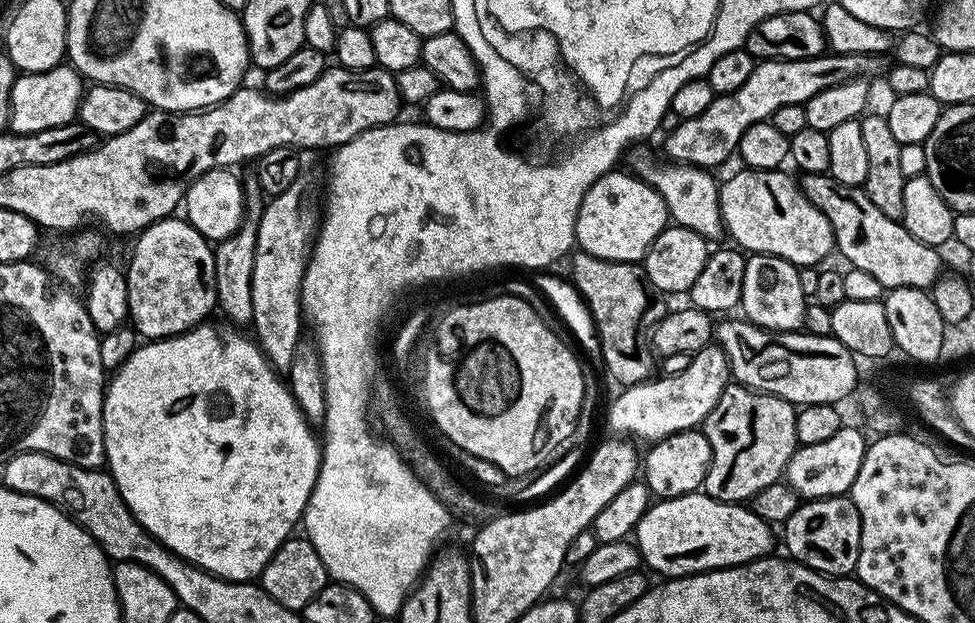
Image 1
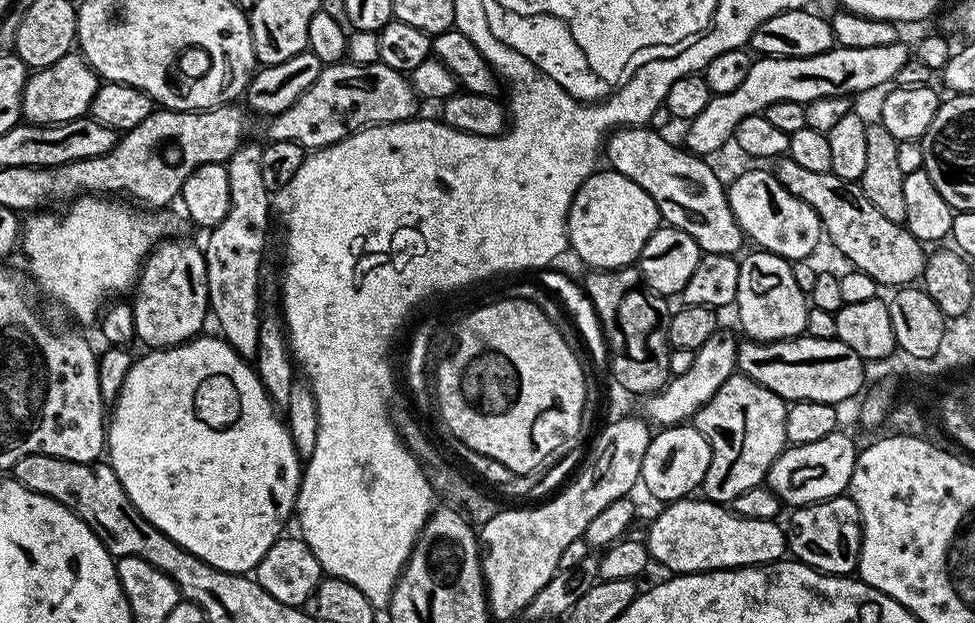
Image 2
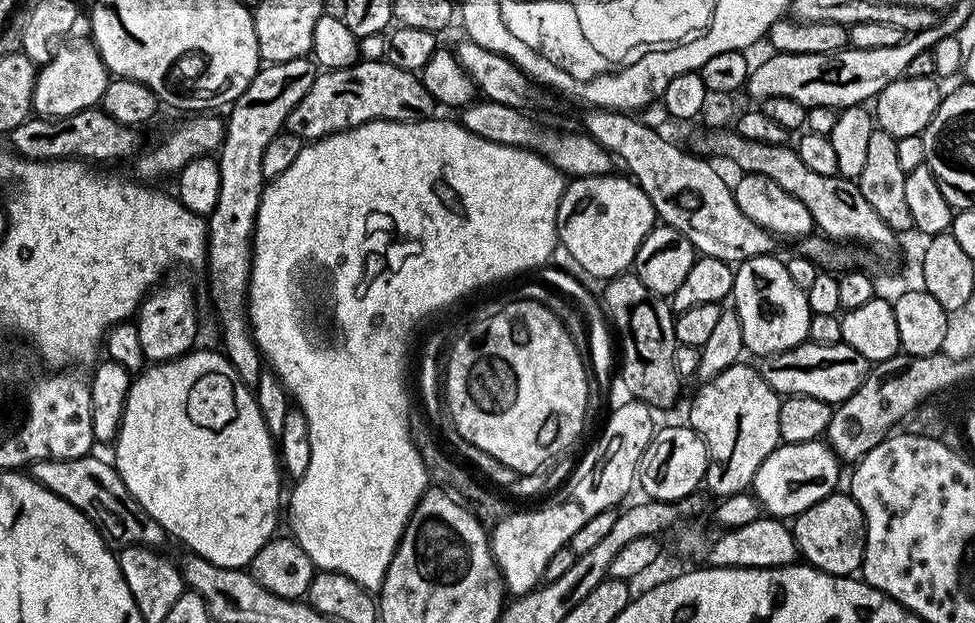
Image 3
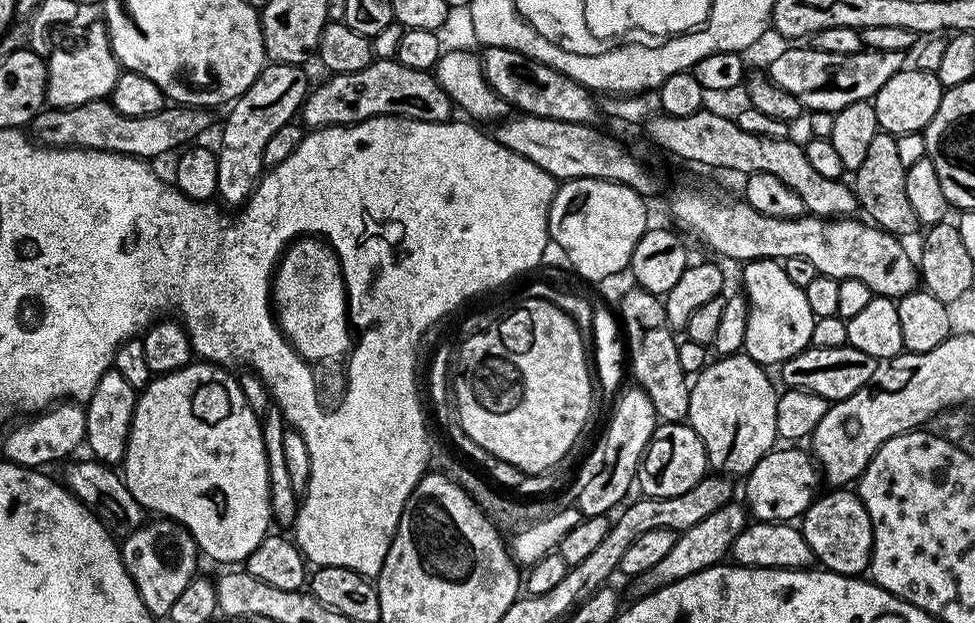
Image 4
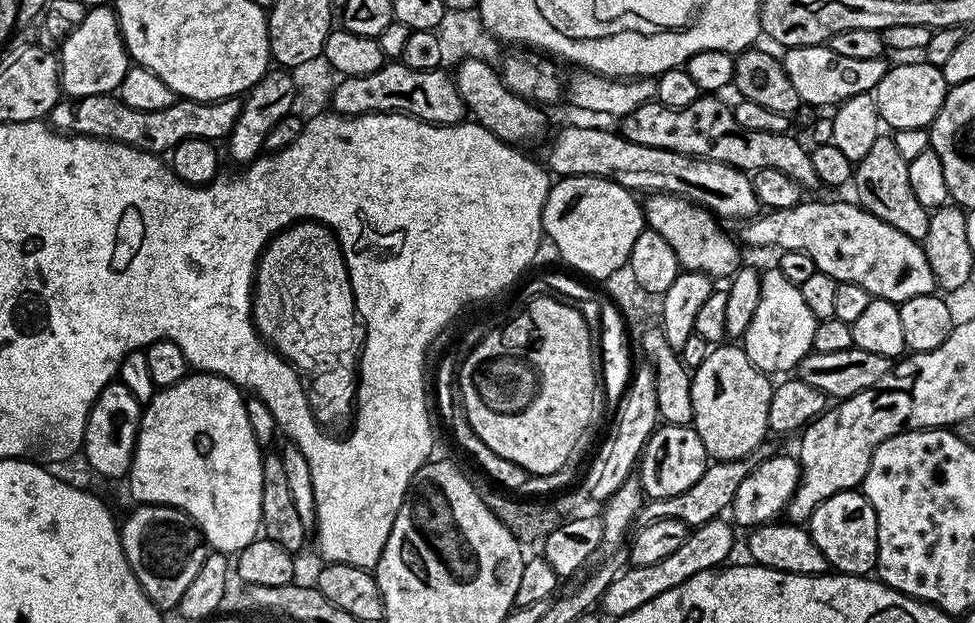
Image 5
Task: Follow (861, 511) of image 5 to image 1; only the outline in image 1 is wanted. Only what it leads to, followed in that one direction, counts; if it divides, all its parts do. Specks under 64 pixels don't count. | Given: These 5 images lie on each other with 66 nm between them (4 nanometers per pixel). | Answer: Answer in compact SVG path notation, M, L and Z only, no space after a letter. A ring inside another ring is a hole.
M847 495L824 499L805 499L782 524L787 555L798 564L833 578L848 578L855 573L862 526L854 502Z

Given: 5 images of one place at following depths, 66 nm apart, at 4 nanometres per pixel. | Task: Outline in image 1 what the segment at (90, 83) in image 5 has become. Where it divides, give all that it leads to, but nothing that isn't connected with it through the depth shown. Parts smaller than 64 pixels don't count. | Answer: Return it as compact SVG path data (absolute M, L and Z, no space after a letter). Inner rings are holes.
M68 62L45 72L17 75L12 87L12 112L8 116L8 128L18 134L34 134L38 130L71 124L77 119L85 91L85 81Z

